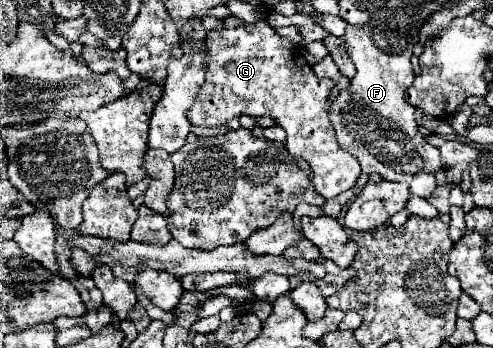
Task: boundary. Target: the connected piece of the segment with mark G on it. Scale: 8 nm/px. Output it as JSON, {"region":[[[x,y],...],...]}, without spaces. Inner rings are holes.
{"region":[[[235,16],[227,18],[227,28],[221,32],[209,32],[209,40],[213,46],[209,50],[209,70],[207,80],[201,86],[193,106],[187,110],[187,119],[191,126],[223,126],[229,118],[239,118],[243,114],[257,116],[271,116],[277,125],[286,132],[285,147],[293,156],[301,156],[311,164],[313,170],[313,186],[323,198],[335,198],[337,194],[353,188],[357,178],[361,176],[361,168],[357,166],[357,158],[347,150],[341,150],[333,124],[329,120],[329,90],[331,84],[327,78],[317,78],[311,66],[305,62],[303,50],[289,42],[289,38],[279,36],[267,20],[259,20],[255,24],[247,24]],[[301,86],[305,86],[305,104],[301,102]]]}

